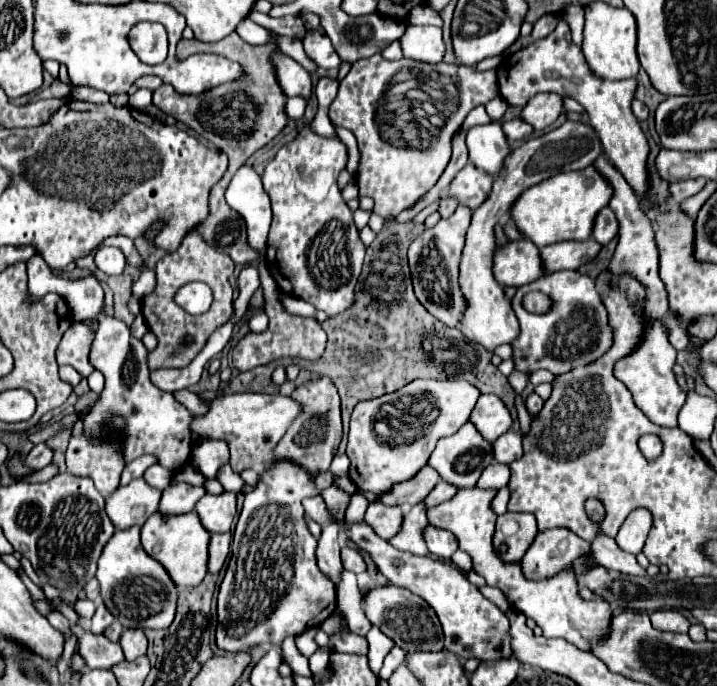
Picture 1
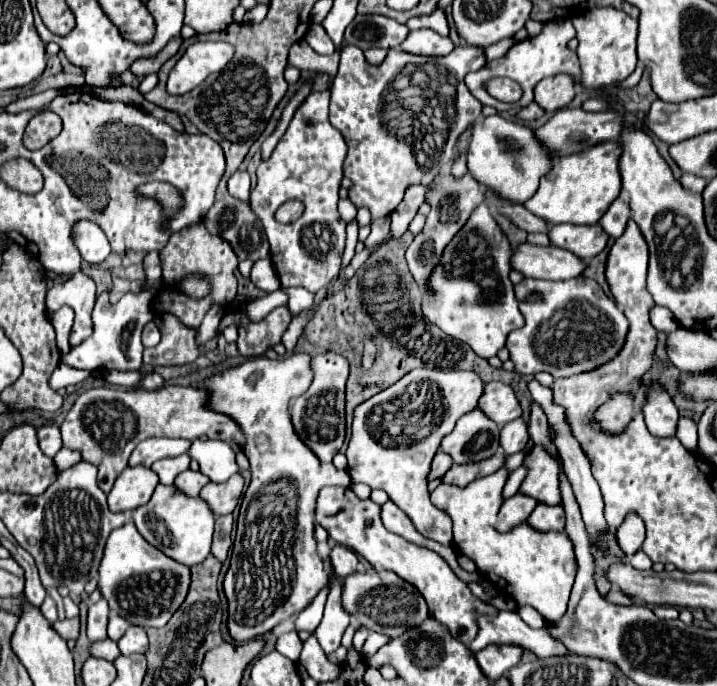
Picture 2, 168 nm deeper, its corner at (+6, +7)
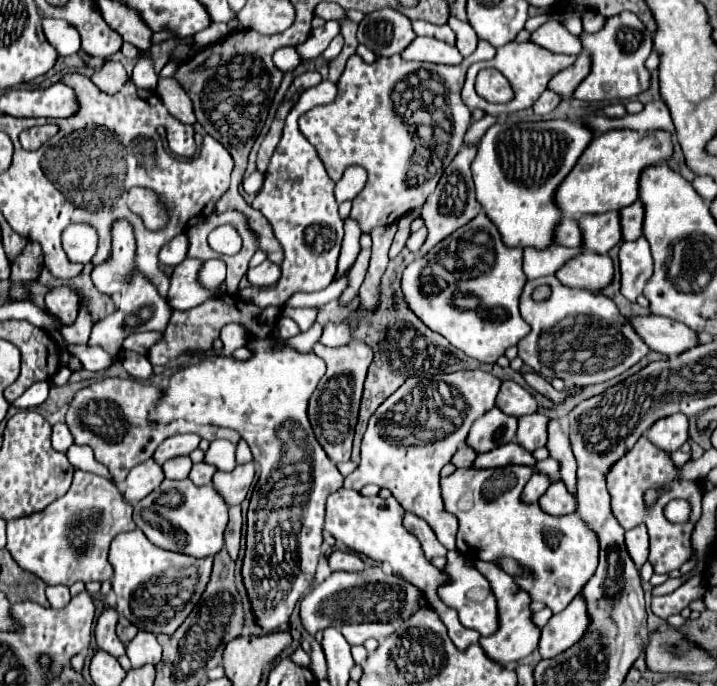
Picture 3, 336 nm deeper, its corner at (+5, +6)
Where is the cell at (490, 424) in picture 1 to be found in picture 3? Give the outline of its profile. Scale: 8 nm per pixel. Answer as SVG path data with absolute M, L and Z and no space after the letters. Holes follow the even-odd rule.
M503 381L499 397L497 397L497 407L503 413L509 413L513 417L521 417L521 415L535 413L537 401L527 389L517 385L515 381Z

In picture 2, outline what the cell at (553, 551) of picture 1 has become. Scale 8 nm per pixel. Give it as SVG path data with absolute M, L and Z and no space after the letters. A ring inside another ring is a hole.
M538 504L528 518L528 526L538 532L564 532L564 508L550 508Z

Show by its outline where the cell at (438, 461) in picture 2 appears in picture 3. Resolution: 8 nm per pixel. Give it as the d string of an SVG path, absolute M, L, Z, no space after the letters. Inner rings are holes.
M461 445L459 451L453 457L453 463L455 463L455 467L471 467L473 461L475 461L475 457L477 457L477 453L475 453L473 447Z

